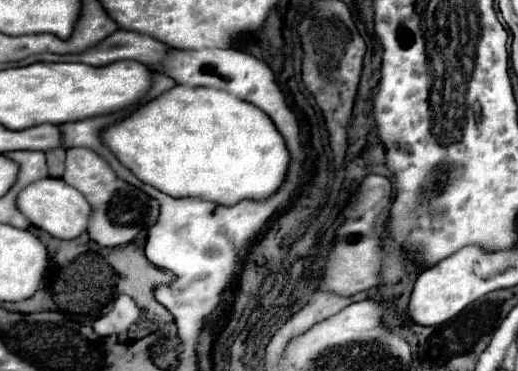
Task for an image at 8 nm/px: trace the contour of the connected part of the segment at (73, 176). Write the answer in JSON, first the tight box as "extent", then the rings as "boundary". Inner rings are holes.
{"extent":[62,148,158,246],"boundary":[[[72,148],[66,152],[66,168],[62,176],[70,186],[80,190],[90,202],[92,216],[88,222],[88,236],[100,246],[128,244],[140,230],[150,228],[158,218],[158,202],[142,190],[120,180],[112,168],[88,148]]]}

